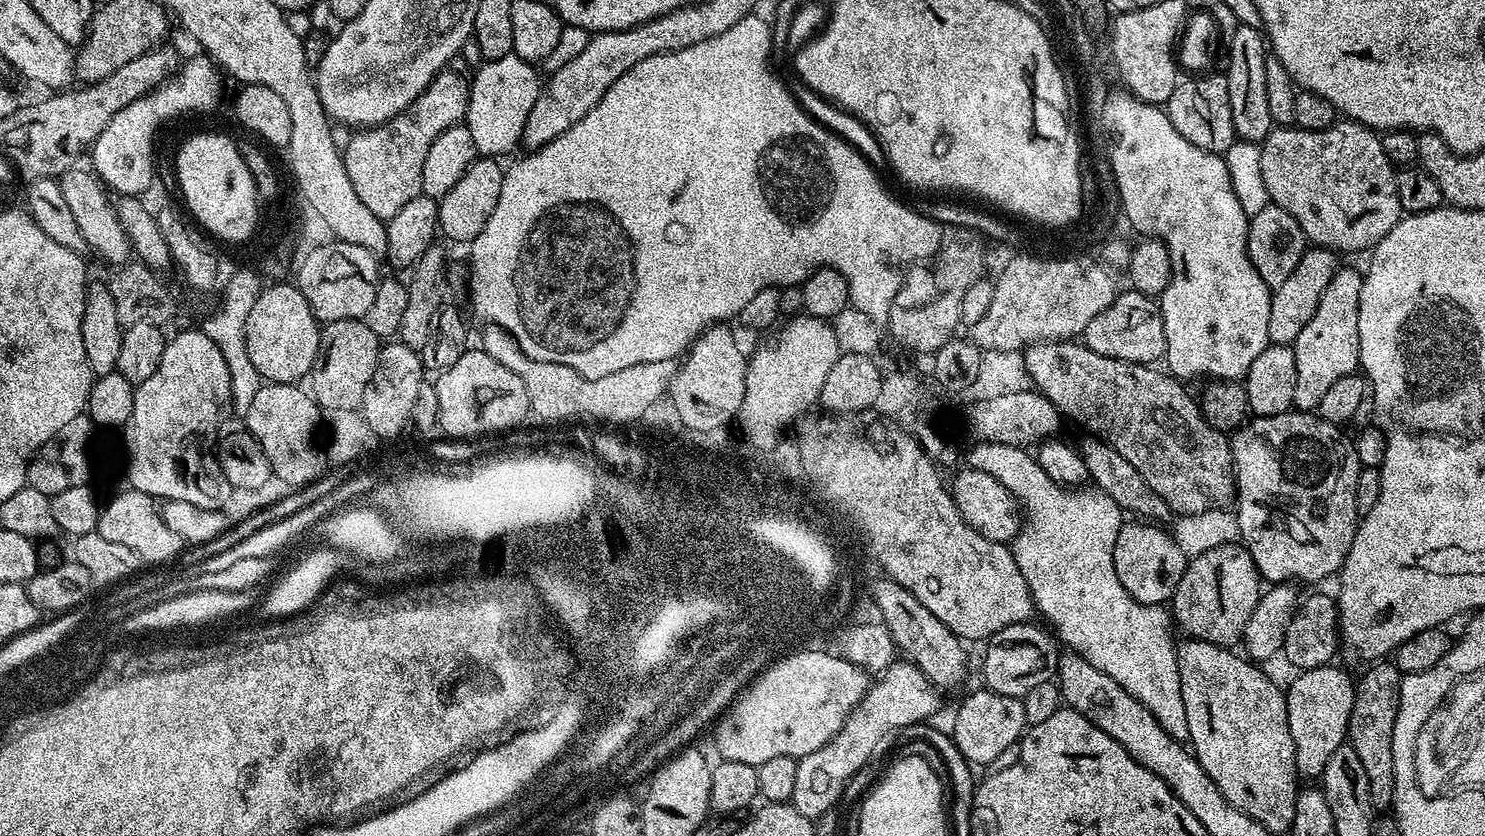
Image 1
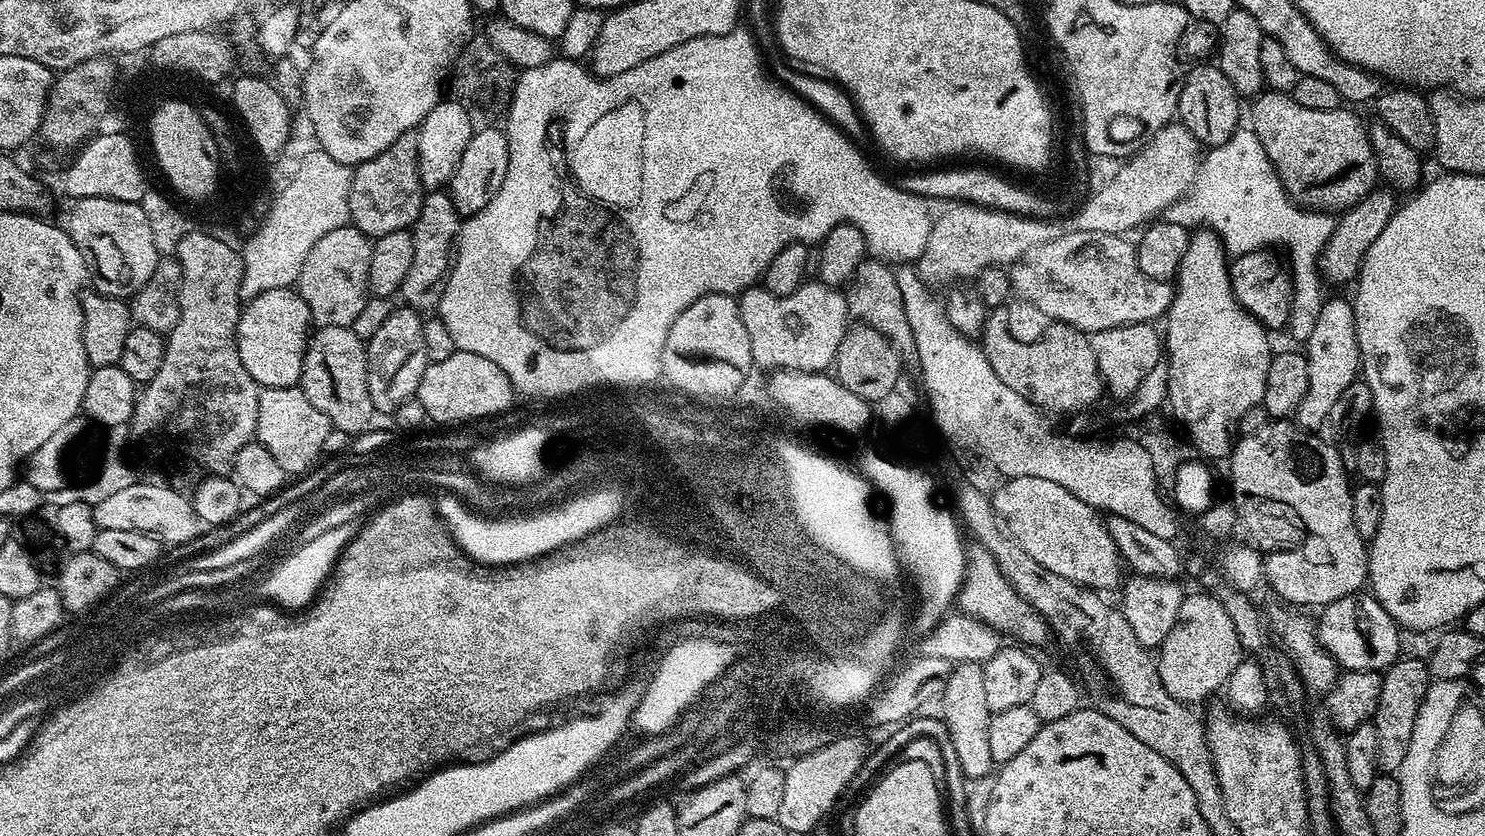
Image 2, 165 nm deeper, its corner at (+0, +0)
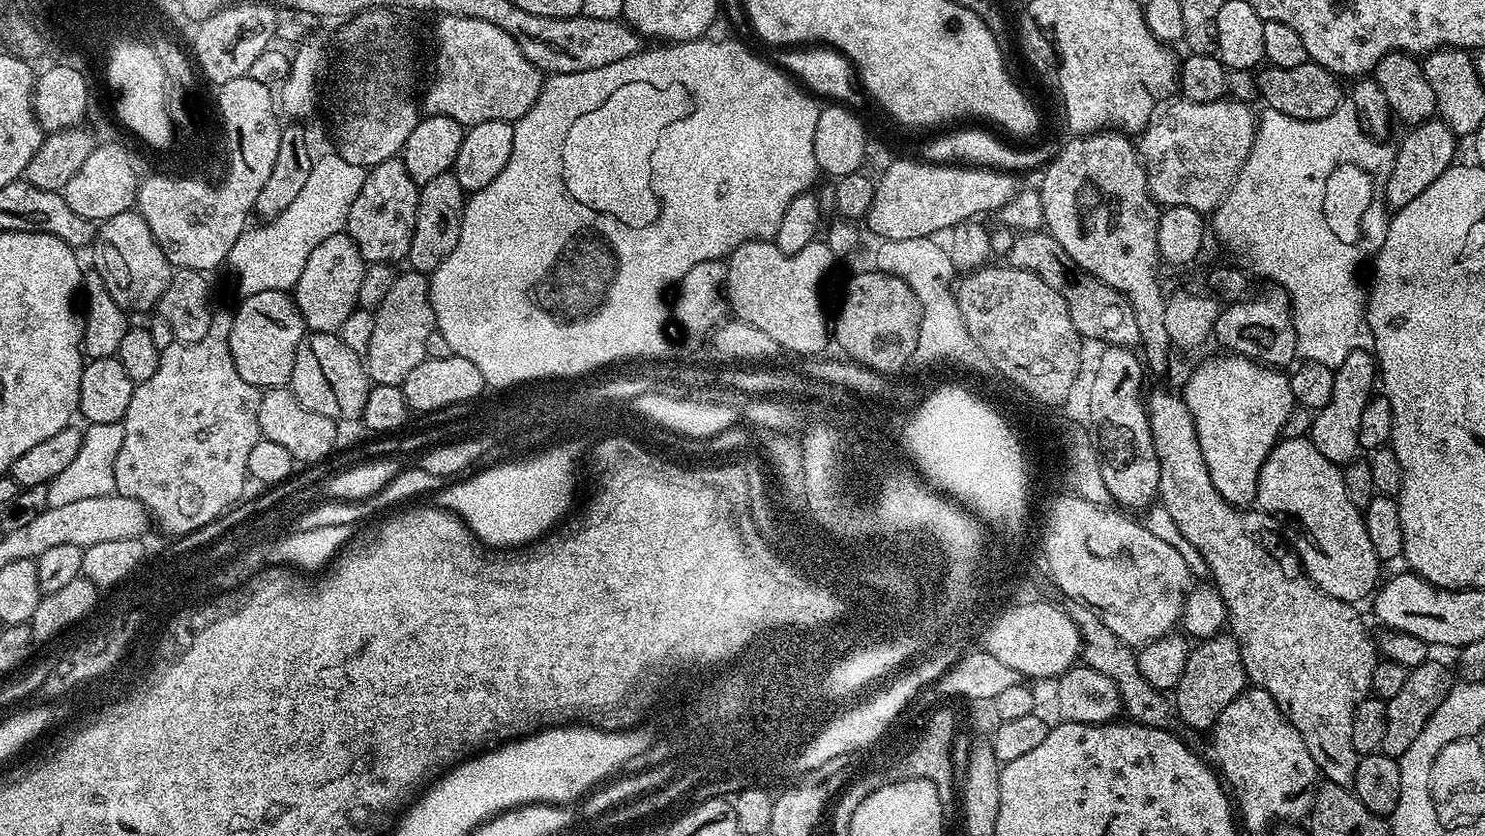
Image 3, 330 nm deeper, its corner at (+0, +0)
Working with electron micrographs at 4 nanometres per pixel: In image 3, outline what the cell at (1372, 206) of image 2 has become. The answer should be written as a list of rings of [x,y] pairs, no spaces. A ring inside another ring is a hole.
[[[1433,118],[1409,127],[1407,131],[1404,141],[1396,148],[1396,161],[1384,187],[1384,203],[1392,210],[1406,206],[1406,202],[1418,198],[1418,194],[1422,194],[1422,190],[1426,190],[1426,186],[1430,186],[1430,182],[1438,178],[1438,174],[1452,167],[1457,159],[1458,137],[1452,133],[1450,126],[1444,124],[1443,120]]]

